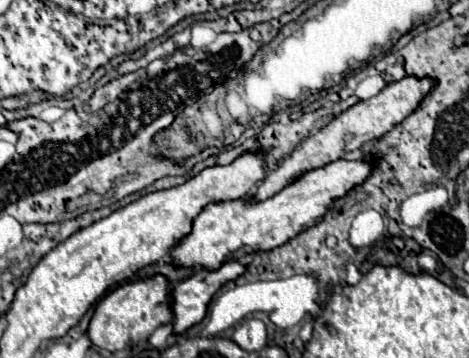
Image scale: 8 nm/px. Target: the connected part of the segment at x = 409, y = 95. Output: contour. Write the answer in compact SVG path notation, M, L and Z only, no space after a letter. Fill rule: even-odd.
M404 77L396 83L388 83L378 95L370 97L368 101L360 101L356 105L352 105L350 109L342 111L338 117L334 117L326 127L322 127L316 135L304 139L304 143L294 149L288 157L284 157L276 169L272 169L266 179L258 185L256 193L250 197L250 201L264 201L272 195L276 195L280 189L284 189L288 183L296 181L298 177L302 177L306 171L318 169L322 165L328 165L336 159L342 159L346 153L356 151L358 147L362 147L364 143L372 141L374 137L382 137L386 135L392 127L396 127L400 121L404 121L416 107L418 103L426 97L426 93L434 87L434 81L424 77L424 79L416 79L416 77Z

